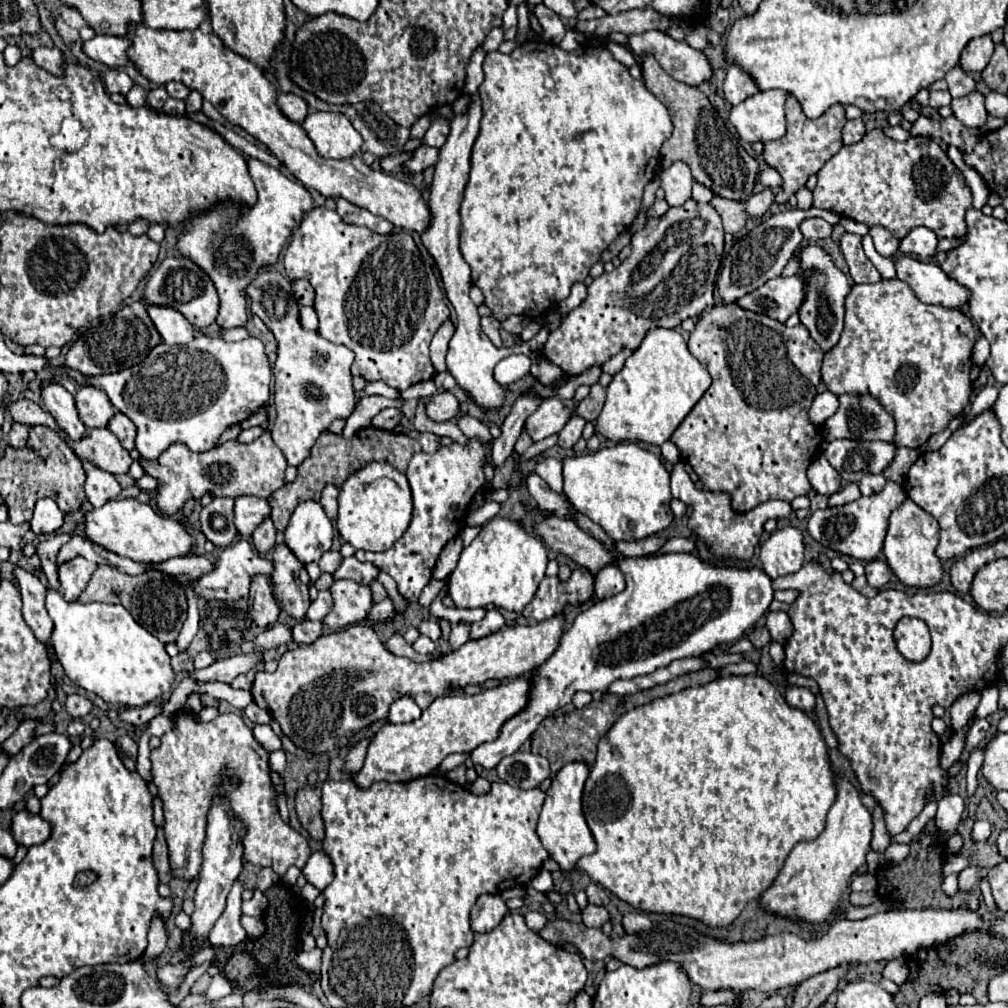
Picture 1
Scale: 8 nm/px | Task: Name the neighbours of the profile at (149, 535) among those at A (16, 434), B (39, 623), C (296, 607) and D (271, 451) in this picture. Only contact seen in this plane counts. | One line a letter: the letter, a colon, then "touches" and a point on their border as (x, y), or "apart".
A: apart
B: apart
C: apart
D: touches (163, 514)

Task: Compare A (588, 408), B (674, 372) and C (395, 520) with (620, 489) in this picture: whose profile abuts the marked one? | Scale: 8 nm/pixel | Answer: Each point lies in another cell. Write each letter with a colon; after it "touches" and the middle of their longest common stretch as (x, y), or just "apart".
A: apart
B: touches (627, 441)
C: apart

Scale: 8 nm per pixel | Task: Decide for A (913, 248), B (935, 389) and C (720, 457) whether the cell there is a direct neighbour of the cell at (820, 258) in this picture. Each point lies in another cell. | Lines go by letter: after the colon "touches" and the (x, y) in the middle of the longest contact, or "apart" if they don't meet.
A: apart
B: touches (844, 320)
C: touches (817, 344)

